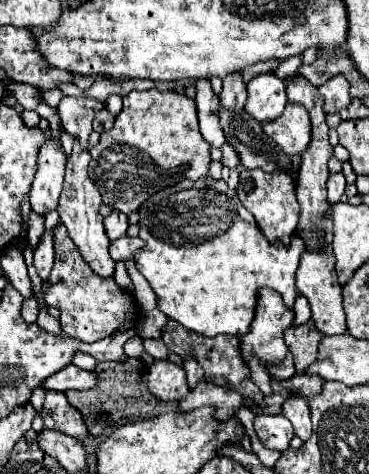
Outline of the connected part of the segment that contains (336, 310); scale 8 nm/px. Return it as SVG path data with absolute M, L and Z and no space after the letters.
M331 215L323 221L323 231L325 231L325 243L327 249L325 253L309 253L305 251L301 255L301 263L297 269L297 289L303 297L307 297L311 305L311 319L321 335L341 335L347 331L345 323L345 311L343 311L343 295L341 295L341 285L337 281L335 273L335 261L331 255L331 237L333 237L333 219Z

